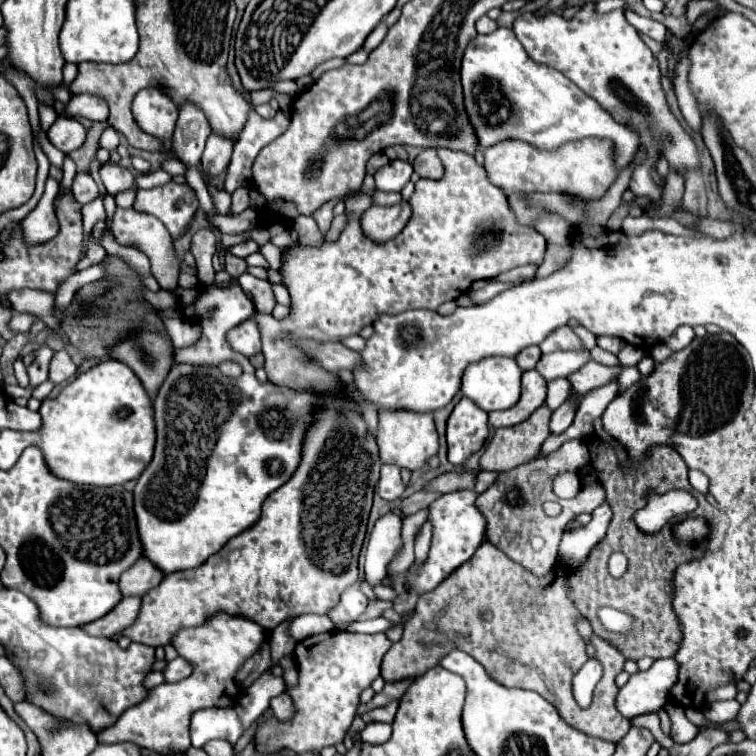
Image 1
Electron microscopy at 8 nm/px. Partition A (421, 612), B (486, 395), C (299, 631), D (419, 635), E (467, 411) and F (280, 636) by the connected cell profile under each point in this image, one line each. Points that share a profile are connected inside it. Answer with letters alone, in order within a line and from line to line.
A D
B
C
E
F

